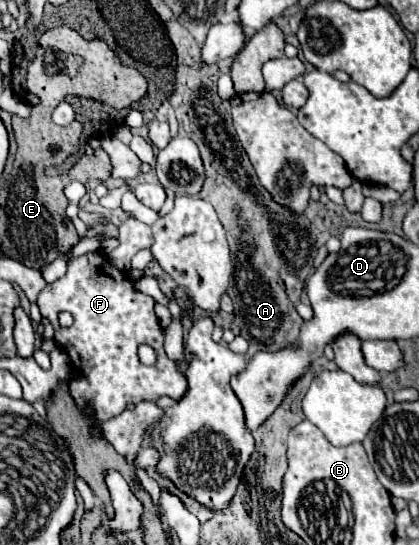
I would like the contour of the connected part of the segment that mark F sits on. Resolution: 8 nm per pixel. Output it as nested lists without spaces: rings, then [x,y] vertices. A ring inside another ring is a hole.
[[[85,253],[69,259],[67,273],[39,293],[37,305],[55,329],[55,343],[63,347],[73,367],[77,367],[79,377],[69,381],[69,393],[83,413],[107,421],[119,415],[127,403],[155,401],[163,395],[181,399],[185,395],[187,379],[163,351],[163,329],[153,309],[155,299],[137,291],[135,281],[115,269],[105,255]],[[101,265],[109,265],[109,271]],[[59,311],[73,315],[75,321],[69,329],[59,327]],[[141,343],[157,351],[155,365],[147,367],[139,361],[137,347]]]

